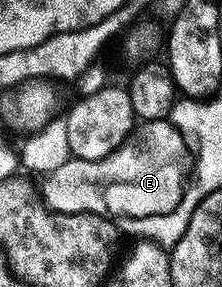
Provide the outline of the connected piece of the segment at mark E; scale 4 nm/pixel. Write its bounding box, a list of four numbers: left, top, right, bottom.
[40,120,192,220]

